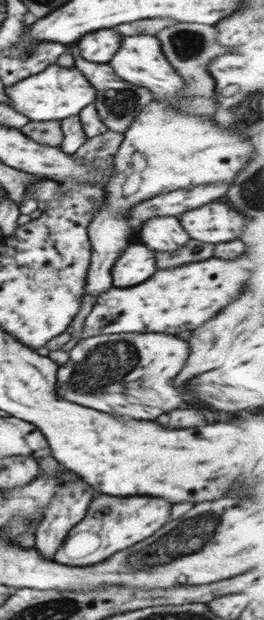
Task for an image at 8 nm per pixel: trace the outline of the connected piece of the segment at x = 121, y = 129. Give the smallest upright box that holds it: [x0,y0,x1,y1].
[73,47,157,134]

